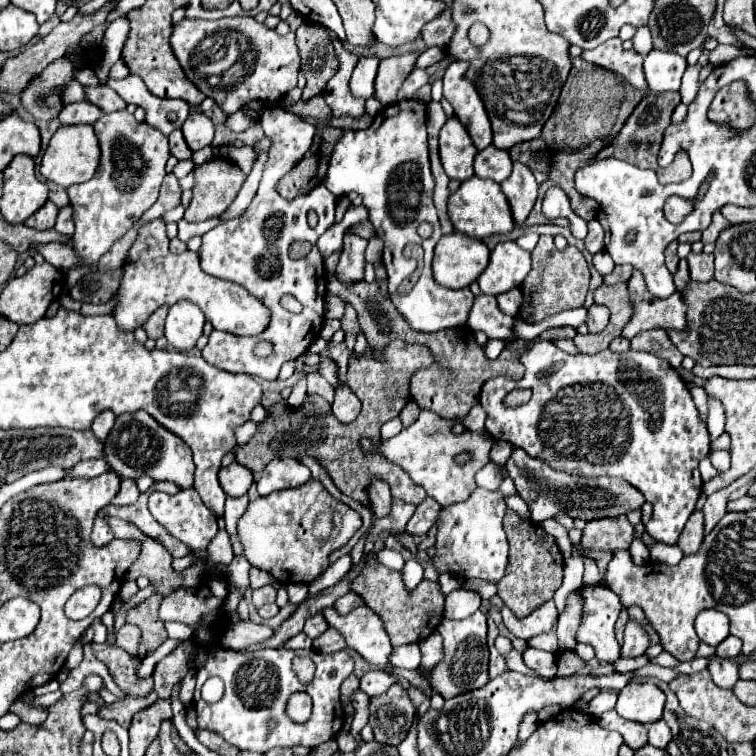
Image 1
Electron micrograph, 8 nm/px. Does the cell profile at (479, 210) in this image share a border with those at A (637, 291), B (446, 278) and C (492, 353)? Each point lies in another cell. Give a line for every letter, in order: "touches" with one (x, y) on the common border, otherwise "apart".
A: apart
B: touches (468, 234)
C: apart

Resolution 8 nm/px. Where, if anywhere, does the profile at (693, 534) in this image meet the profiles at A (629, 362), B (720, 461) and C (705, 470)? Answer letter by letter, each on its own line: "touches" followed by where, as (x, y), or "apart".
A: touches (685, 525)
B: apart
C: apart

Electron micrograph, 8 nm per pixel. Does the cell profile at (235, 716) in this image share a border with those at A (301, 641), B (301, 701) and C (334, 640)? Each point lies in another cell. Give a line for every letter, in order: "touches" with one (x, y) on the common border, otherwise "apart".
A: touches (297, 649)
B: touches (311, 707)
C: touches (327, 653)

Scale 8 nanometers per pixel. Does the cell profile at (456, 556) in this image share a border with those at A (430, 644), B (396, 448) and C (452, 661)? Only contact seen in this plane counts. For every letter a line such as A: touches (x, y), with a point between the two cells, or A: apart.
A: apart
B: touches (461, 501)
C: apart

